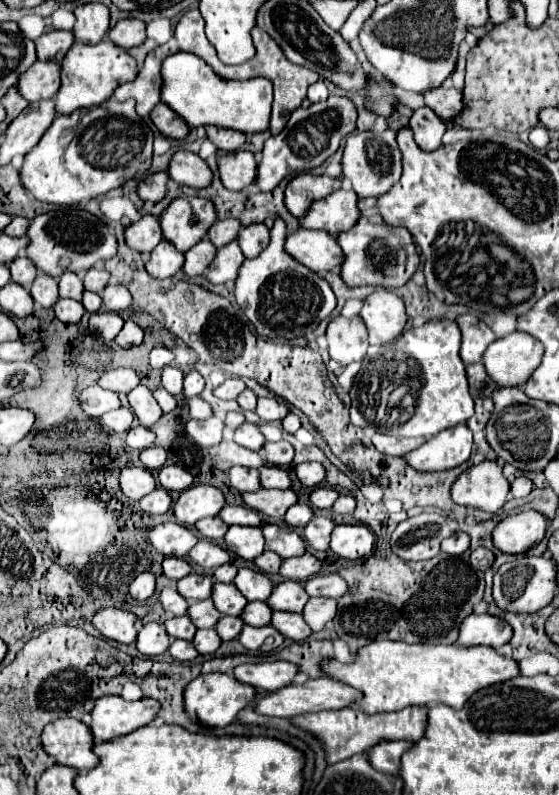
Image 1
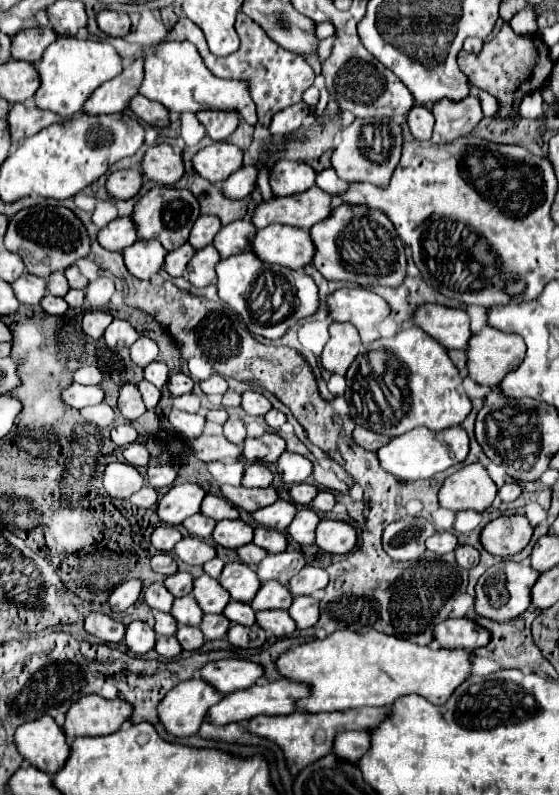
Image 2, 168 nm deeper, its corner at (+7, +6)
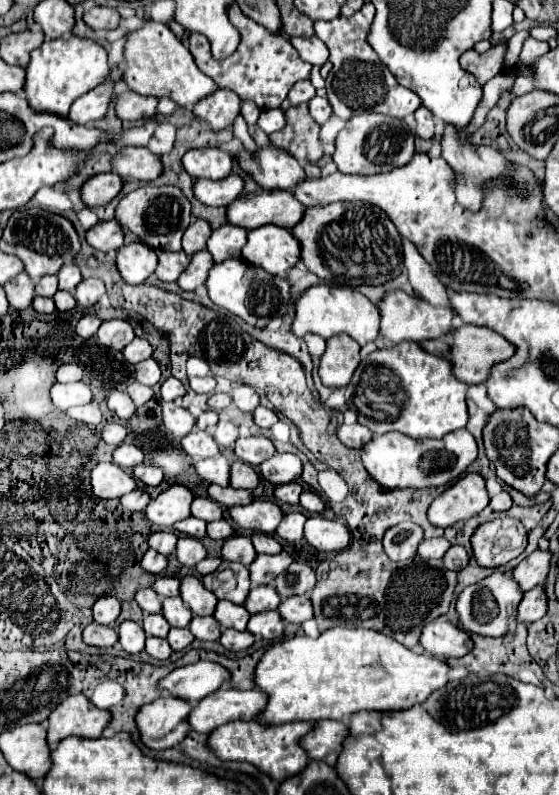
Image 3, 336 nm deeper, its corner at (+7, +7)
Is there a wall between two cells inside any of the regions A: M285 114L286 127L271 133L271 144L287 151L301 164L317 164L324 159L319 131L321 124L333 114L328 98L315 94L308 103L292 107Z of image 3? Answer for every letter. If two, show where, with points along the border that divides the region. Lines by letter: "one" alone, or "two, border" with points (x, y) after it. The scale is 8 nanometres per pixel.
A: two, border (307, 103), (309, 114), (320, 124)

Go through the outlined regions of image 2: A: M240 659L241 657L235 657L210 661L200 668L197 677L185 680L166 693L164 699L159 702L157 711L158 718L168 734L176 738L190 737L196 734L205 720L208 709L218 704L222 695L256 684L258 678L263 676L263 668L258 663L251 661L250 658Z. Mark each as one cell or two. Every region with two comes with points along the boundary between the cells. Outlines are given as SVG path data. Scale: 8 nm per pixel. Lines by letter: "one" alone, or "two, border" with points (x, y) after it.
A: two, border (198, 675), (215, 691), (222, 694)

